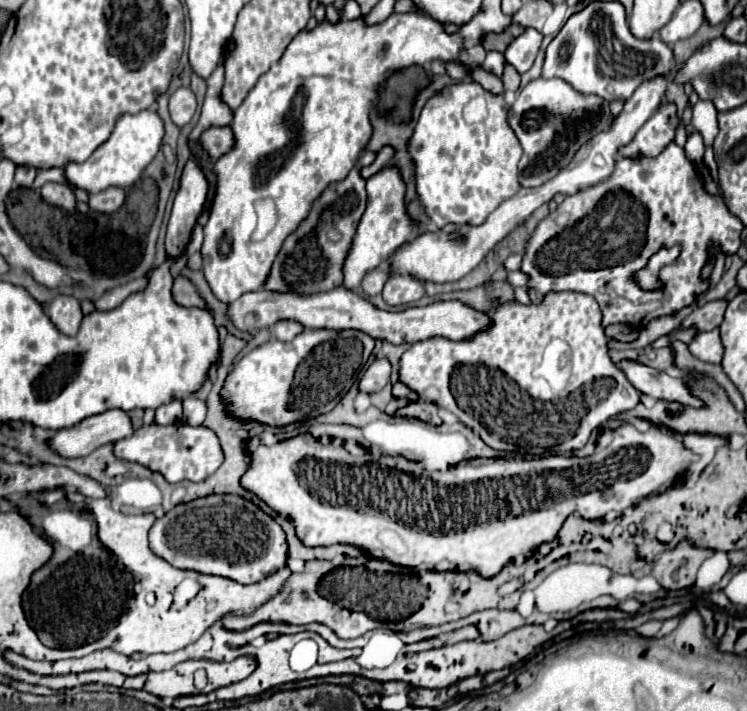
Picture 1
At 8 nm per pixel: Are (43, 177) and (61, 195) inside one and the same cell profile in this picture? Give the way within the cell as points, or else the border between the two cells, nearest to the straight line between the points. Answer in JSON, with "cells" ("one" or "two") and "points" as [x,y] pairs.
{"cells":"two","points":[[39,191],[40,188],[45,183],[48,182],[60,183],[63,185],[67,185],[67,187],[71,188]]}

